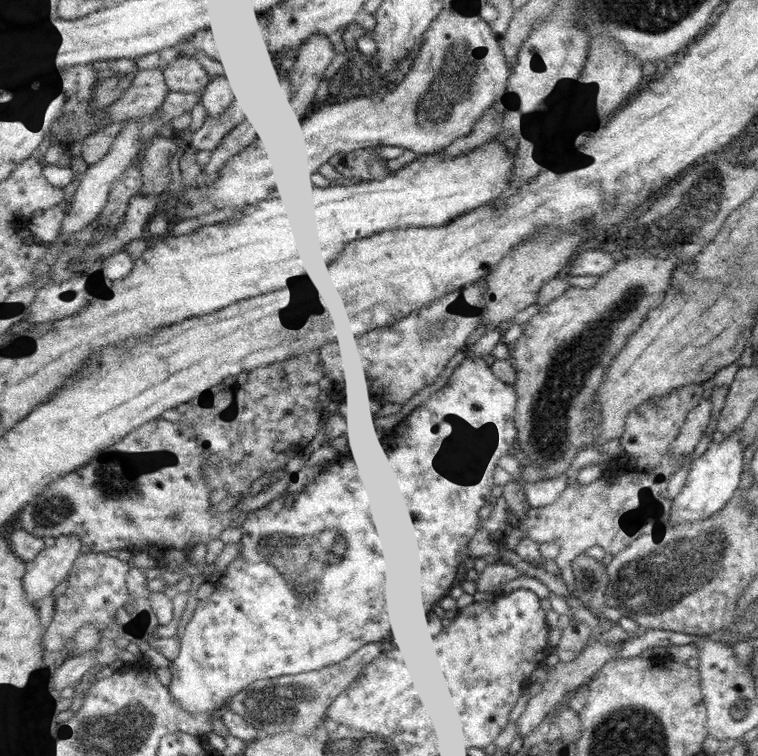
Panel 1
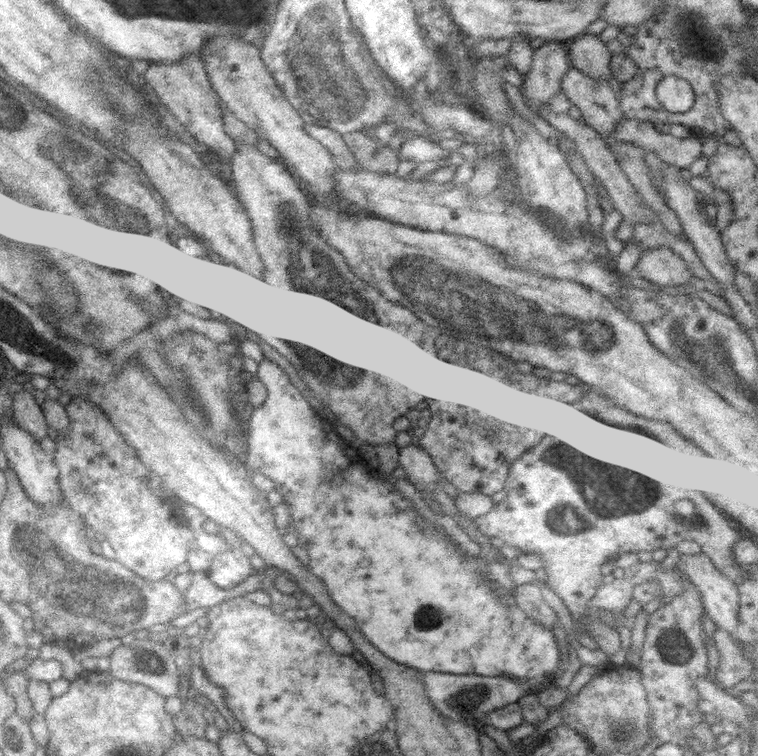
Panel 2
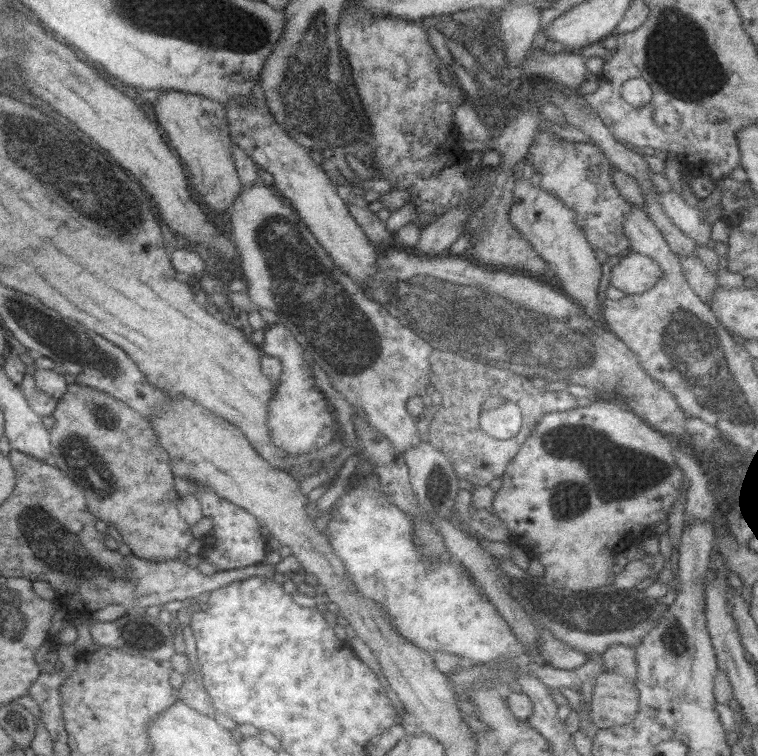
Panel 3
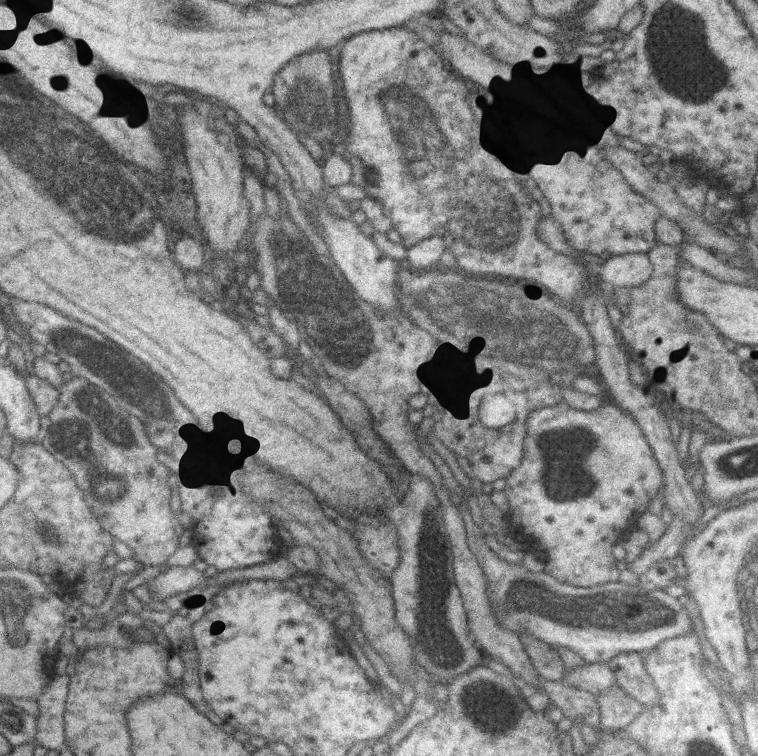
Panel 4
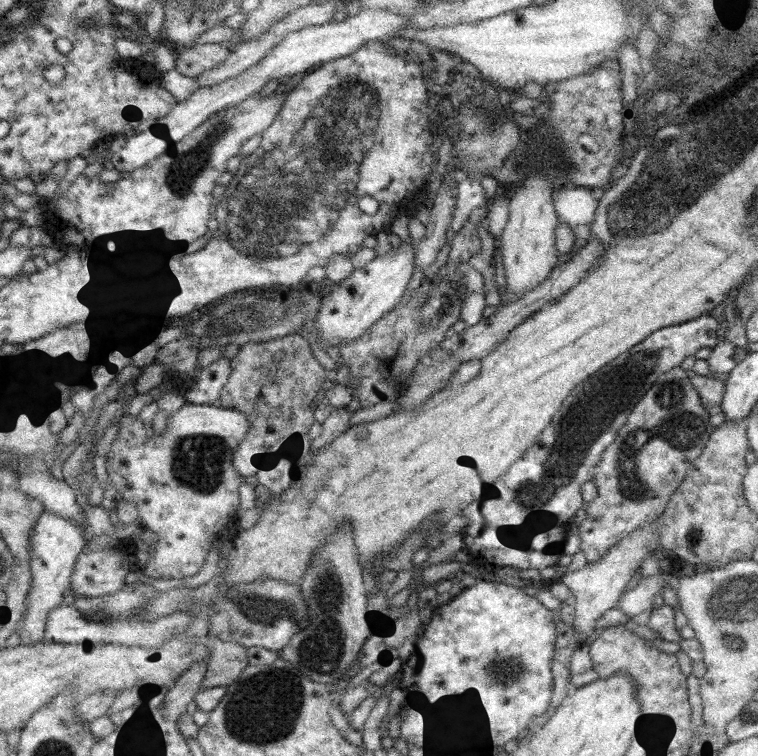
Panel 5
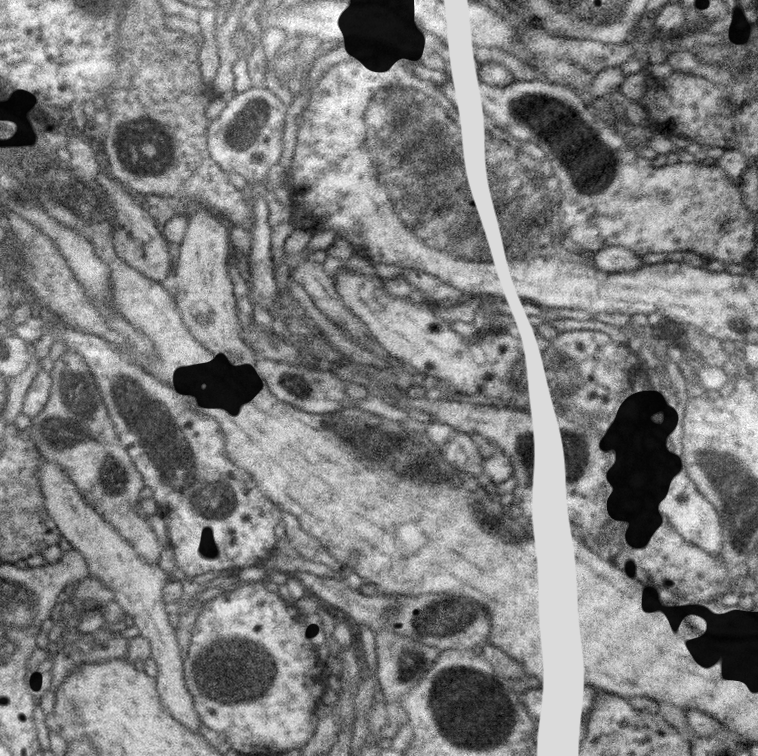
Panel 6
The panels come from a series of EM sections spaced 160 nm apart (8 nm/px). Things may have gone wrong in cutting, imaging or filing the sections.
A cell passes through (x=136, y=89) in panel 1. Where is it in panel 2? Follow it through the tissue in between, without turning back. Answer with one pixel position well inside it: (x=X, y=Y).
(x=587, y=54)

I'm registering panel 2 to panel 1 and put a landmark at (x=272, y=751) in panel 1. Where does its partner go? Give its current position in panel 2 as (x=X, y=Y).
(x=458, y=752)

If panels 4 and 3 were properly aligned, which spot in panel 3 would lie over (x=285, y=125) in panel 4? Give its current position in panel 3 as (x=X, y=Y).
(x=285, y=125)

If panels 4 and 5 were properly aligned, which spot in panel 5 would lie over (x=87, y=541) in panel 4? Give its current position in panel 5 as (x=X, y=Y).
(x=670, y=541)

